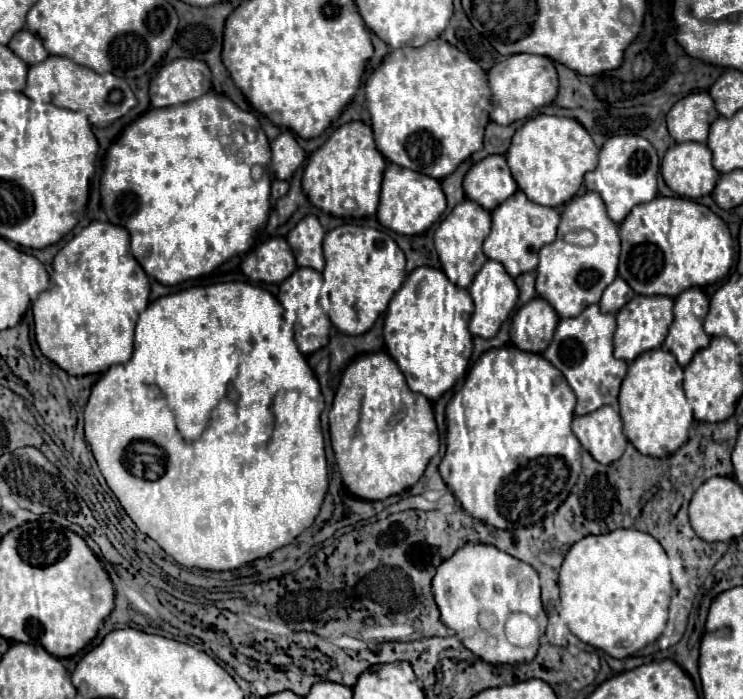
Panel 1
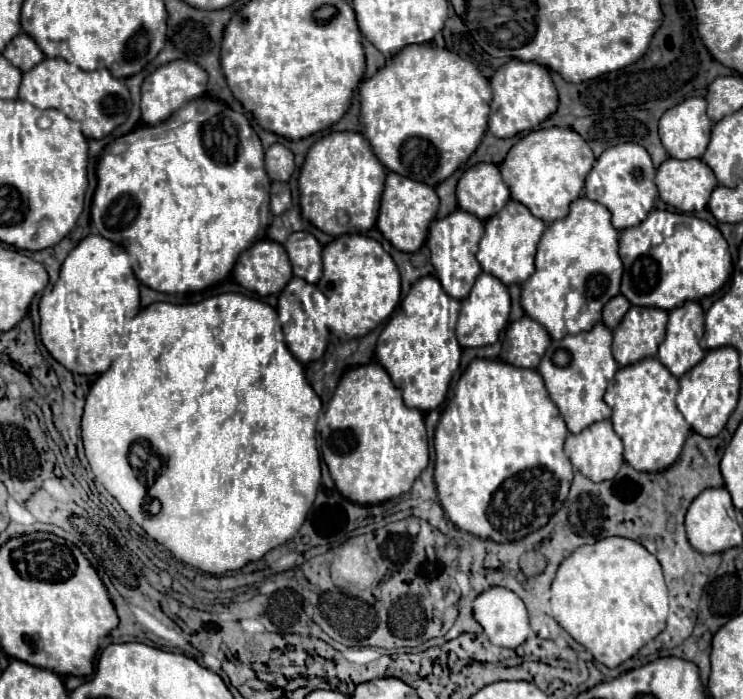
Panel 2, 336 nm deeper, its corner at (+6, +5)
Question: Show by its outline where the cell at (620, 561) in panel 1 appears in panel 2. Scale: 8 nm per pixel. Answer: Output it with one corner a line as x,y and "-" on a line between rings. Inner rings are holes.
625,537
579,547
557,569
551,585
551,611
577,643
613,669
665,629
669,599
661,565
641,543

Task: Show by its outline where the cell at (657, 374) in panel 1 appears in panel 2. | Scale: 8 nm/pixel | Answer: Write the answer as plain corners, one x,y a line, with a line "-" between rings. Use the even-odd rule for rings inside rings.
655,357
621,367
609,381
605,403
613,409
611,423
623,441
625,461
637,471
663,471
679,457
691,427
685,423
681,411
677,409
677,391
677,377
671,375
671,371

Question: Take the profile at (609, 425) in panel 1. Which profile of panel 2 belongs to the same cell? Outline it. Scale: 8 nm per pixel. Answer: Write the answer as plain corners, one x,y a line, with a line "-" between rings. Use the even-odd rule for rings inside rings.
611,421
585,427
585,431
565,439
565,455
591,481
607,481
623,465
623,443
613,431

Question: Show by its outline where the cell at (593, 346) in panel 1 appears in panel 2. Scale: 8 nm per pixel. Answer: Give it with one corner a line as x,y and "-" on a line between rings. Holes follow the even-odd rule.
601,321
595,323
595,327
587,333
567,335
561,341
553,341
549,351
545,353
545,357
541,359
541,363
537,367
537,371
541,373
541,377
545,381
551,401
559,407
559,411
567,423
567,429
571,433
579,433
581,429
589,427
595,421
609,419
611,407
603,401
603,395
607,391
609,379
615,375
617,369
619,369
619,365
615,363
615,359
611,355
611,329
605,327
-
555,349
565,349
571,353
569,365
559,367
553,363

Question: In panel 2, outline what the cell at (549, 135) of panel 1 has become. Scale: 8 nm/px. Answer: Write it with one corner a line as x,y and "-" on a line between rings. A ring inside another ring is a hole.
549,127
531,131
519,139
509,149
505,163
501,163
499,169
511,189
511,197
523,203
535,217
543,219
545,223
553,223
569,213
569,205
581,195
585,175
593,163
595,155
577,131
565,127

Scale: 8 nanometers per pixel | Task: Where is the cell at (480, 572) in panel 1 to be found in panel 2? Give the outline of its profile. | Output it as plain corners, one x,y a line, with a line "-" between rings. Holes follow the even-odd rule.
489,587
473,601
473,617
483,627
487,639
497,647
517,647
531,635
527,607
521,597
505,587

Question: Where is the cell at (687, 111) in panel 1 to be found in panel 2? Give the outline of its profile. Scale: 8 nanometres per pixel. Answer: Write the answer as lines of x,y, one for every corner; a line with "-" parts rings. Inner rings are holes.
691,97
663,113
659,135
667,153
675,159
699,159
711,133
711,119
705,113
705,99

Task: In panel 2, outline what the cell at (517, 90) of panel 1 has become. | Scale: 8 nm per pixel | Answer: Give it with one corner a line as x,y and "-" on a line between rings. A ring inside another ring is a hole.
519,59
507,61
491,77
491,89
493,101
489,115
489,131
497,137
513,137
521,131
529,131
557,109
557,89
549,77
549,71
539,63
525,63

